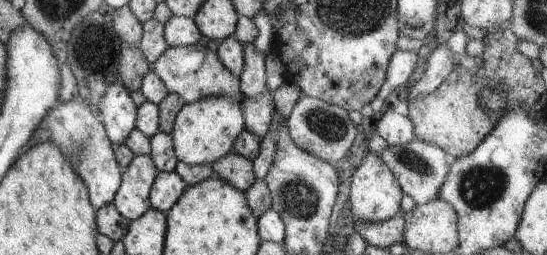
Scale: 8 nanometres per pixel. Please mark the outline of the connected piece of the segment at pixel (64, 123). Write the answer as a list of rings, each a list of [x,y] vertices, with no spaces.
[[[81,99],[59,102],[49,114],[46,114],[40,128],[29,141],[29,145],[37,142],[52,142],[60,147],[73,170],[85,183],[91,206],[96,211],[114,201],[123,180],[123,171],[114,157],[113,144],[106,135],[98,113],[99,111]]]

